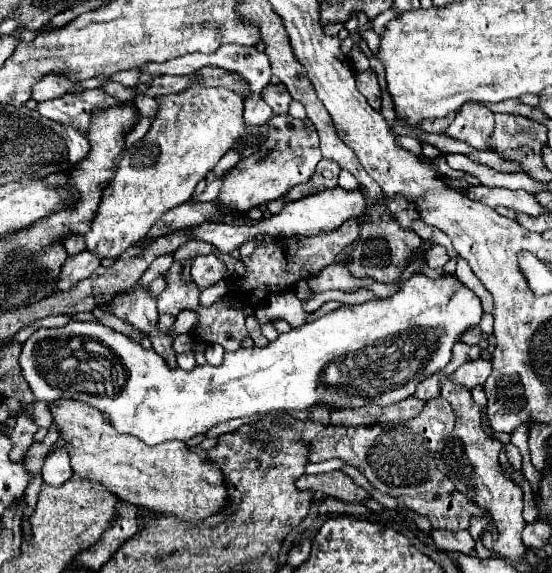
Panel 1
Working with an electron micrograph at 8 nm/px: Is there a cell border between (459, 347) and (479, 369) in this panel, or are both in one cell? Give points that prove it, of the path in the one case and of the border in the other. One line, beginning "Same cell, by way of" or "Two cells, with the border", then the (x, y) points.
Two cells, with the border (456, 370), (460, 366), (462, 366), (462, 364), (467, 364), (468, 362), (479, 360), (481, 358)

